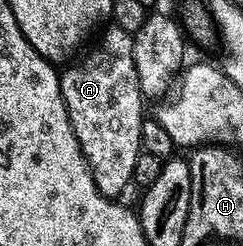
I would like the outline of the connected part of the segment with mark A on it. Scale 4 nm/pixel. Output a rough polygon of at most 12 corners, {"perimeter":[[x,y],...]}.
{"perimeter":[[117,25],[61,74],[102,197],[132,187],[147,114]]}

